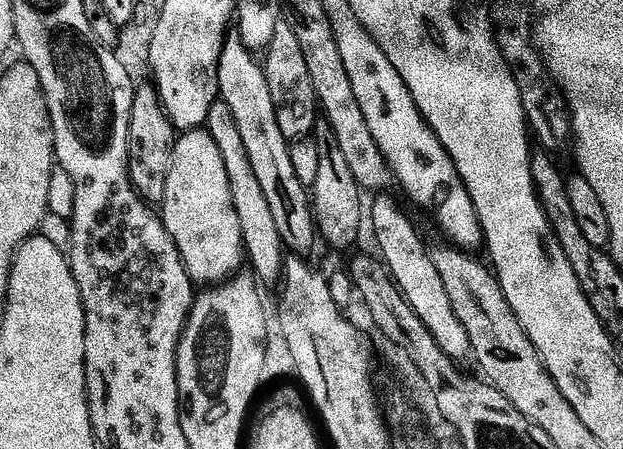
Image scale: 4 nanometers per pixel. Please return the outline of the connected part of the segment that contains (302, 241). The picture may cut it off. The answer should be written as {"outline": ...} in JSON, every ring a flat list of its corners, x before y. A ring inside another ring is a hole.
{"outline":[[239,36,229,37,224,43,218,60,218,88,219,101,225,102,230,112,234,112,234,124,238,124,238,133,246,143,246,156,250,156,254,176,258,176,258,184,262,184,262,193,266,196,266,204,270,204,274,224,278,224,280,239,293,255,308,256,318,243,310,190,294,173,290,140,282,136,282,128,278,128,274,99,270,96,270,84,266,84,261,59,246,48]]}

